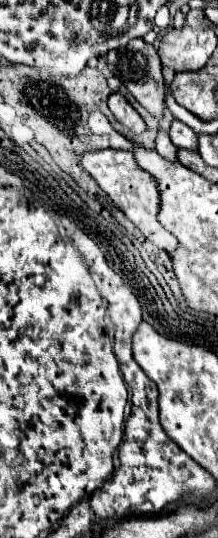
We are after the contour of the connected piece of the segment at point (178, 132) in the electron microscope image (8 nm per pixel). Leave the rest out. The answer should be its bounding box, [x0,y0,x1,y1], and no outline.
[169,120,199,150]

